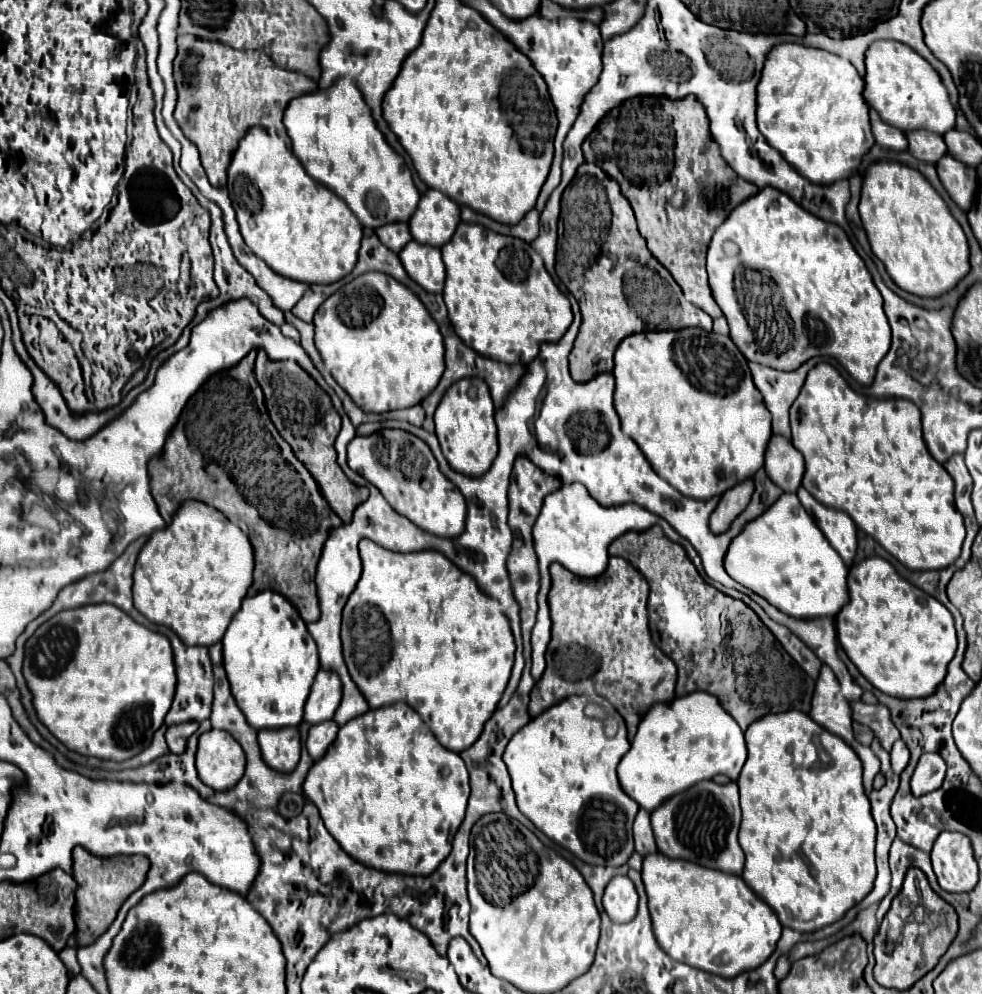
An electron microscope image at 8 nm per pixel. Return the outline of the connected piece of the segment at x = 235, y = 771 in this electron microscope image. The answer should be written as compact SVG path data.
M211 729L199 737L197 771L201 781L215 791L231 789L243 777L245 753L229 733Z

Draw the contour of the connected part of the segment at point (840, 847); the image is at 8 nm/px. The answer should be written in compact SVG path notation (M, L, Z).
M785 711L781 715L767 715L765 719L759 719L757 723L753 723L753 727L749 727L749 731L745 731L745 741L747 741L749 757L743 765L743 771L739 773L739 779L737 779L740 807L743 809L743 821L739 828L739 843L747 857L745 869L743 869L743 879L765 903L769 903L769 907L773 907L773 911L777 913L783 927L791 927L793 931L803 931L803 933L817 931L825 925L839 921L847 909L857 905L871 891L873 881L875 881L875 833L877 833L877 829L875 829L875 821L871 817L869 799L867 799L863 783L861 783L861 773L863 773L861 759L841 737L829 733L827 729L817 725L807 713L801 713L801 711Z

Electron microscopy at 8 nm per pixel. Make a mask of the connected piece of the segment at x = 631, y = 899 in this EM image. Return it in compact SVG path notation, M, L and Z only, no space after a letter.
M617 875L609 881L603 895L603 907L611 921L629 923L637 915L637 903L639 895L627 875Z

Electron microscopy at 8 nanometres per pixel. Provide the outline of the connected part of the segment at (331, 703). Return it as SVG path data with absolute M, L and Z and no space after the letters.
M319 669L315 675L309 699L305 703L305 721L315 725L335 715L341 701L341 679L333 671Z

